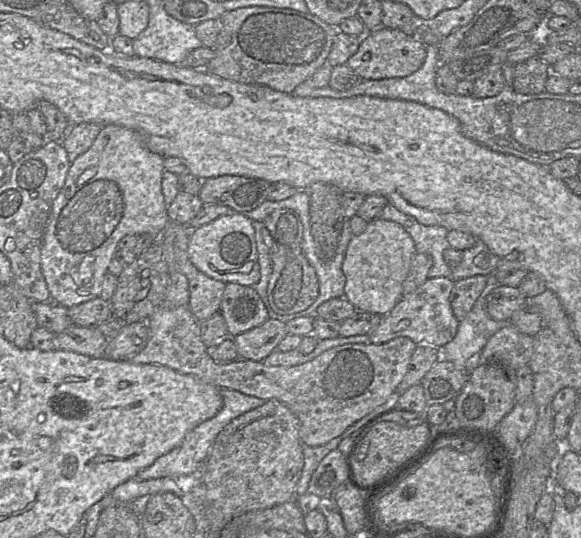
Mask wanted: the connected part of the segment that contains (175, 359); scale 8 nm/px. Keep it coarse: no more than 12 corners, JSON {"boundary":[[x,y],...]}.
{"boundary":[[188,305],[129,361],[268,401],[327,444],[385,403],[417,347],[348,344],[285,367],[217,363]]}

